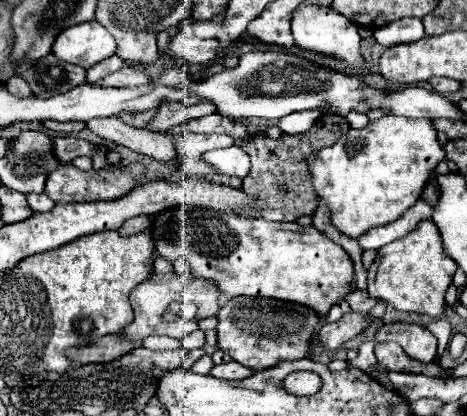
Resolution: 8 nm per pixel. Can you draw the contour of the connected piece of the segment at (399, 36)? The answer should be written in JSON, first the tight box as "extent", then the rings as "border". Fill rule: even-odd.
{"extent":[373,18,423,48],"border":[[[401,18],[401,20],[395,20],[383,28],[377,28],[373,32],[373,38],[389,48],[389,46],[395,46],[395,44],[401,44],[401,42],[417,42],[423,38],[423,22],[419,18]]]}

